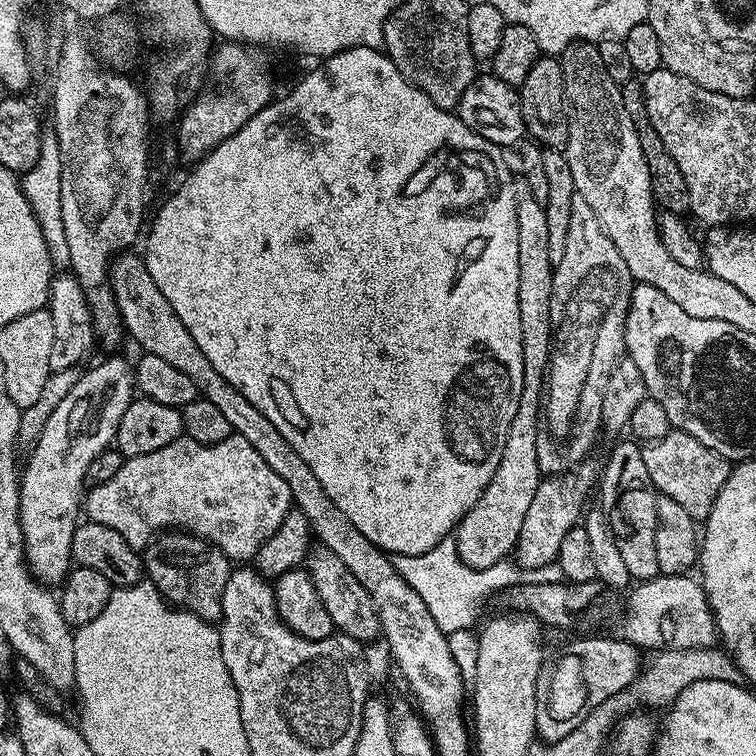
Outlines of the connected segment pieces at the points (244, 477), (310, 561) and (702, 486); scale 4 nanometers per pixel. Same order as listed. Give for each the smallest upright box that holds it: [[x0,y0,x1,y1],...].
[[82,434,293,562],[306,546,381,642],[642,430,733,520]]

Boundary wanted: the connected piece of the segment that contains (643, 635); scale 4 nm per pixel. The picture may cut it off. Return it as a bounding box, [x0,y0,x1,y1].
[618,574,717,650]

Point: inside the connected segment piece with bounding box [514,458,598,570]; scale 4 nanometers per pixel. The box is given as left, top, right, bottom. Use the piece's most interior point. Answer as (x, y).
(555, 510)

